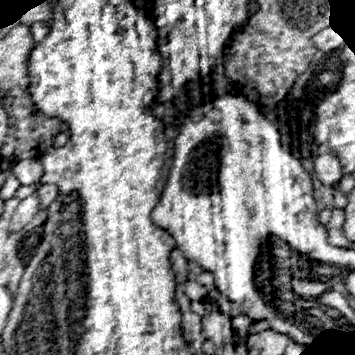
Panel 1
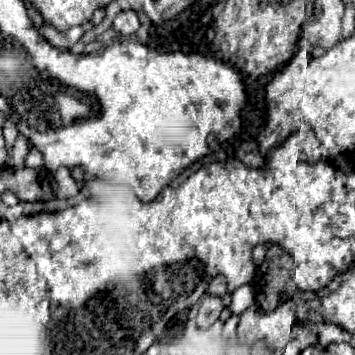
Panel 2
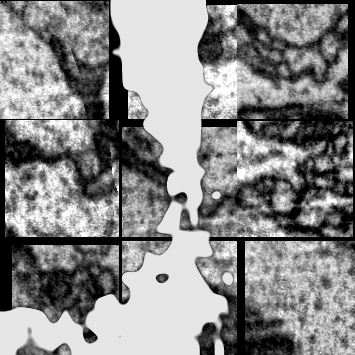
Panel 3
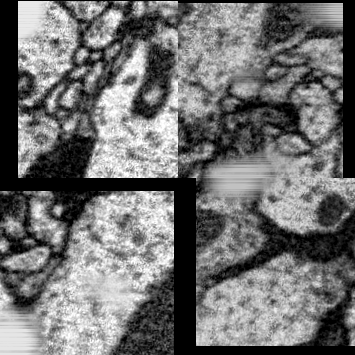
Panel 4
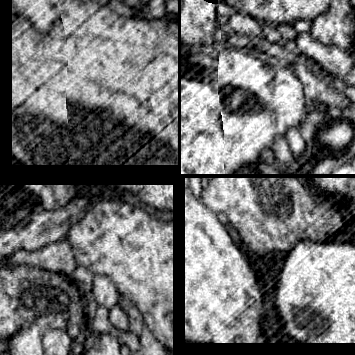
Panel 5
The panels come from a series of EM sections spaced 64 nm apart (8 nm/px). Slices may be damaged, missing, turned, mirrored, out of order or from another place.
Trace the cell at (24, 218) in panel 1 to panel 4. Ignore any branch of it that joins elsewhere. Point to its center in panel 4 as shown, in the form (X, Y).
(286, 58)

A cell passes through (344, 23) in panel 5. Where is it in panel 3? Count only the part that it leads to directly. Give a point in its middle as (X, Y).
(330, 44)

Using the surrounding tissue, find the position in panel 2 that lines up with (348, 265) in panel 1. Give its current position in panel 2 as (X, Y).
(30, 39)

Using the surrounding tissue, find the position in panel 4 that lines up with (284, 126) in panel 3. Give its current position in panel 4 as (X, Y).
(161, 64)

